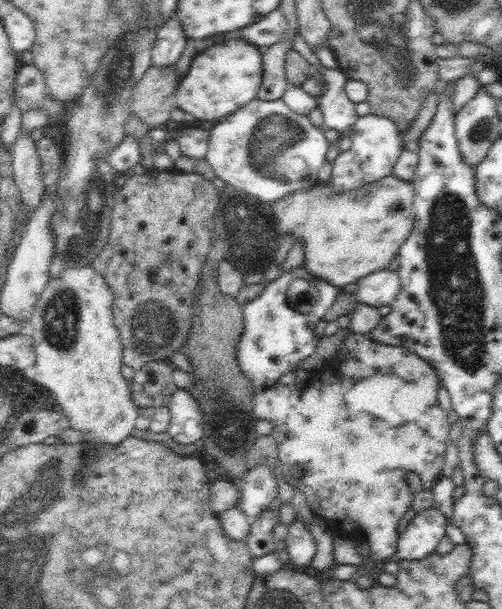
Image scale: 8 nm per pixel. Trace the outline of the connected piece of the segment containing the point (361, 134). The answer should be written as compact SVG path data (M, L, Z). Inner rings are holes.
M372 113L360 116L353 125L349 146L343 148L331 163L330 184L333 193L353 191L390 176L403 149L402 134L394 120Z

